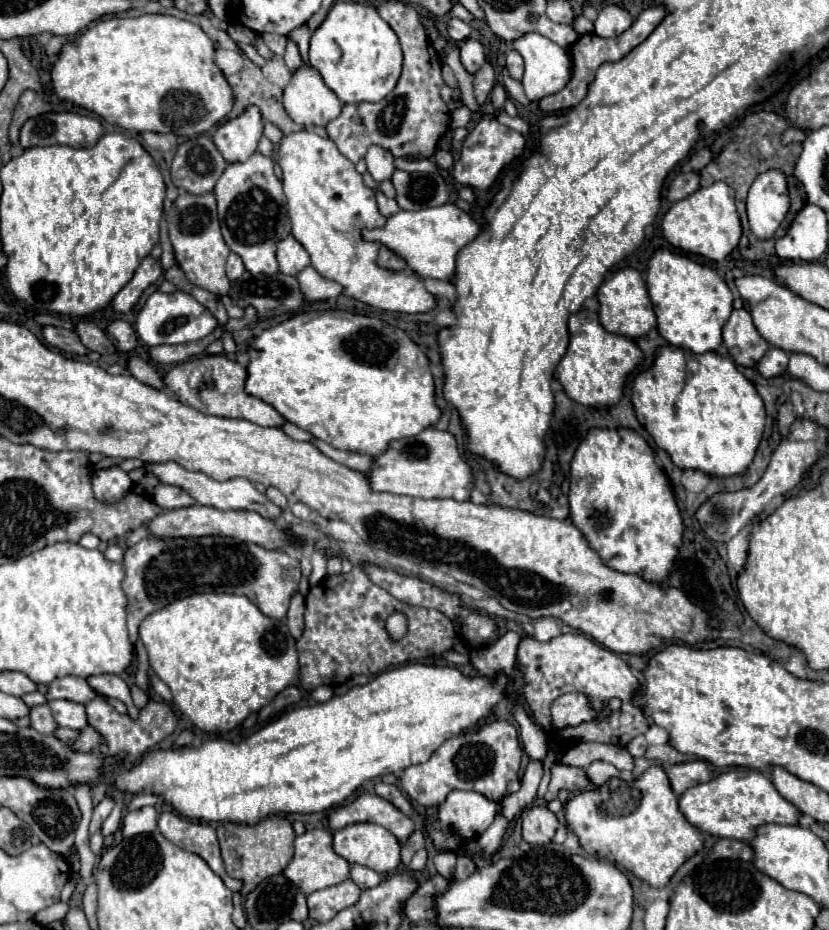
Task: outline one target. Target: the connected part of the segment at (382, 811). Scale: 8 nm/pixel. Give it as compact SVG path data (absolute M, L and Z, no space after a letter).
M359 794L353 802L333 808L327 820L331 830L341 830L355 822L373 822L395 834L399 842L405 842L415 830L415 824L403 812L377 794Z

